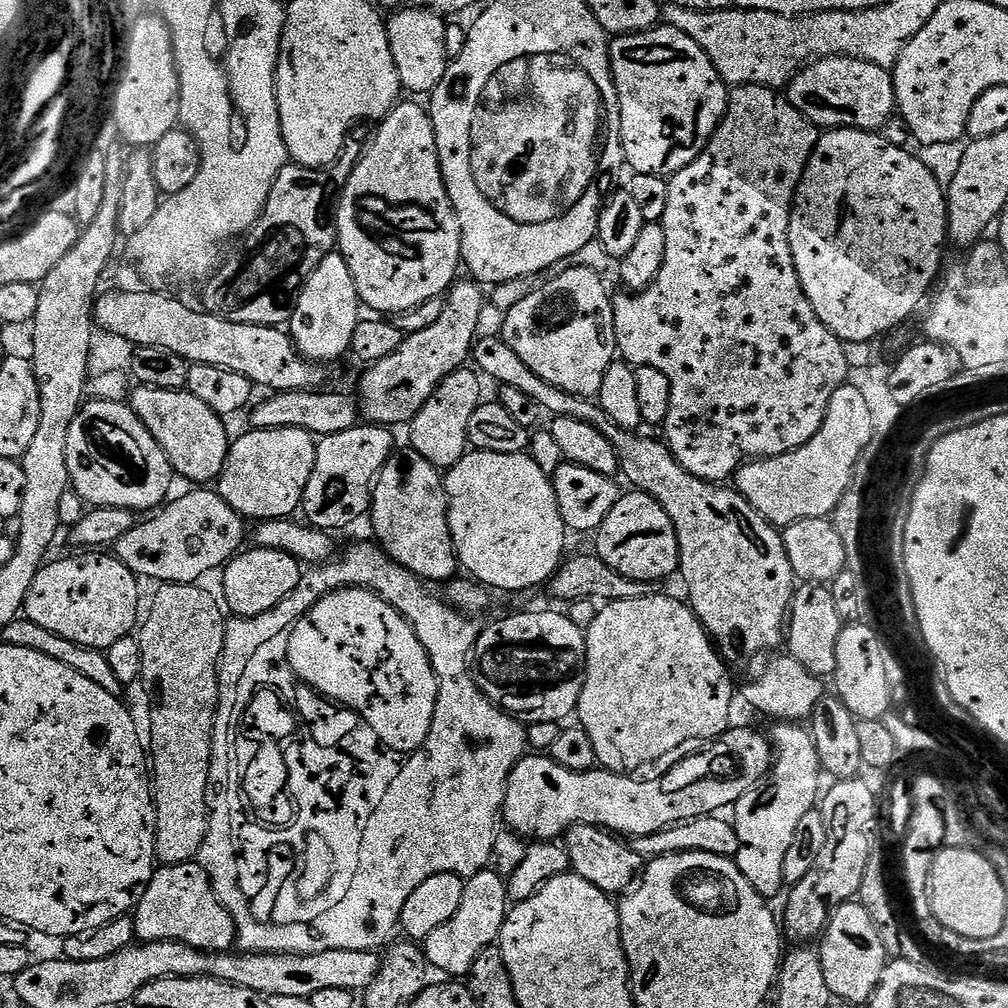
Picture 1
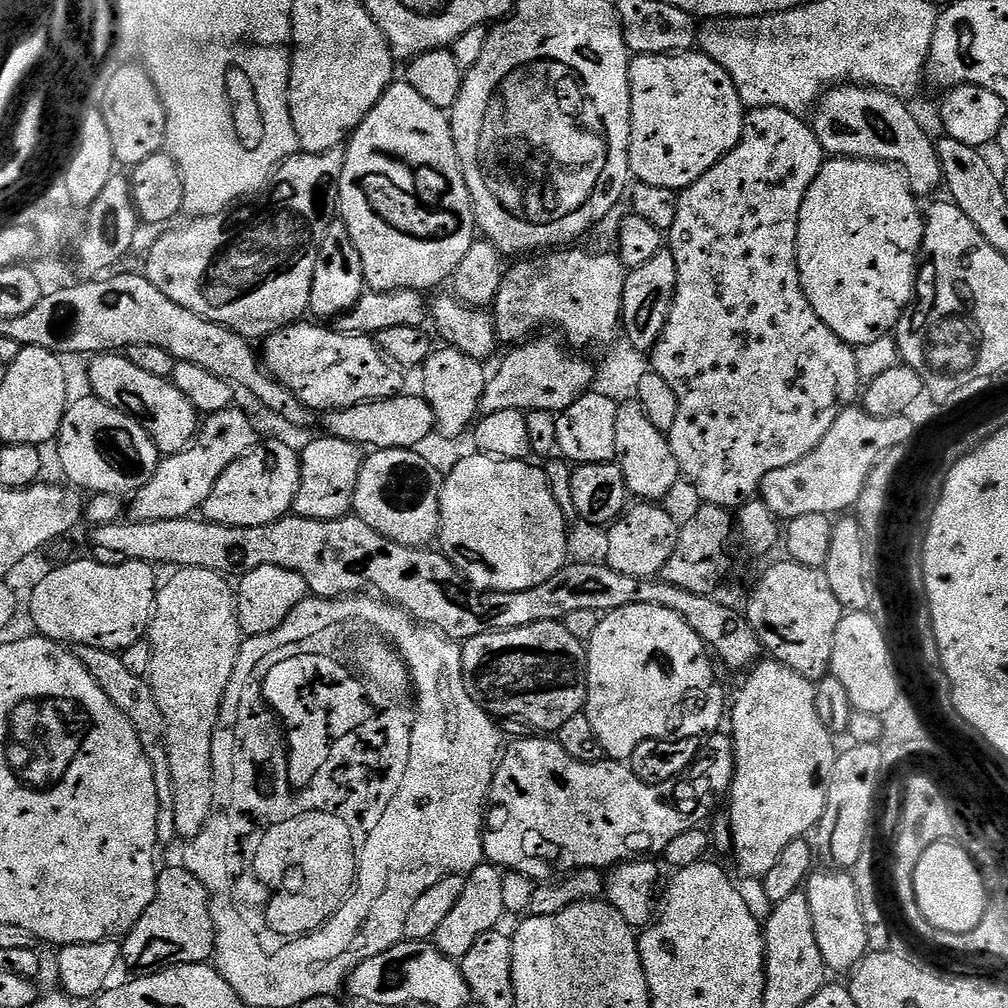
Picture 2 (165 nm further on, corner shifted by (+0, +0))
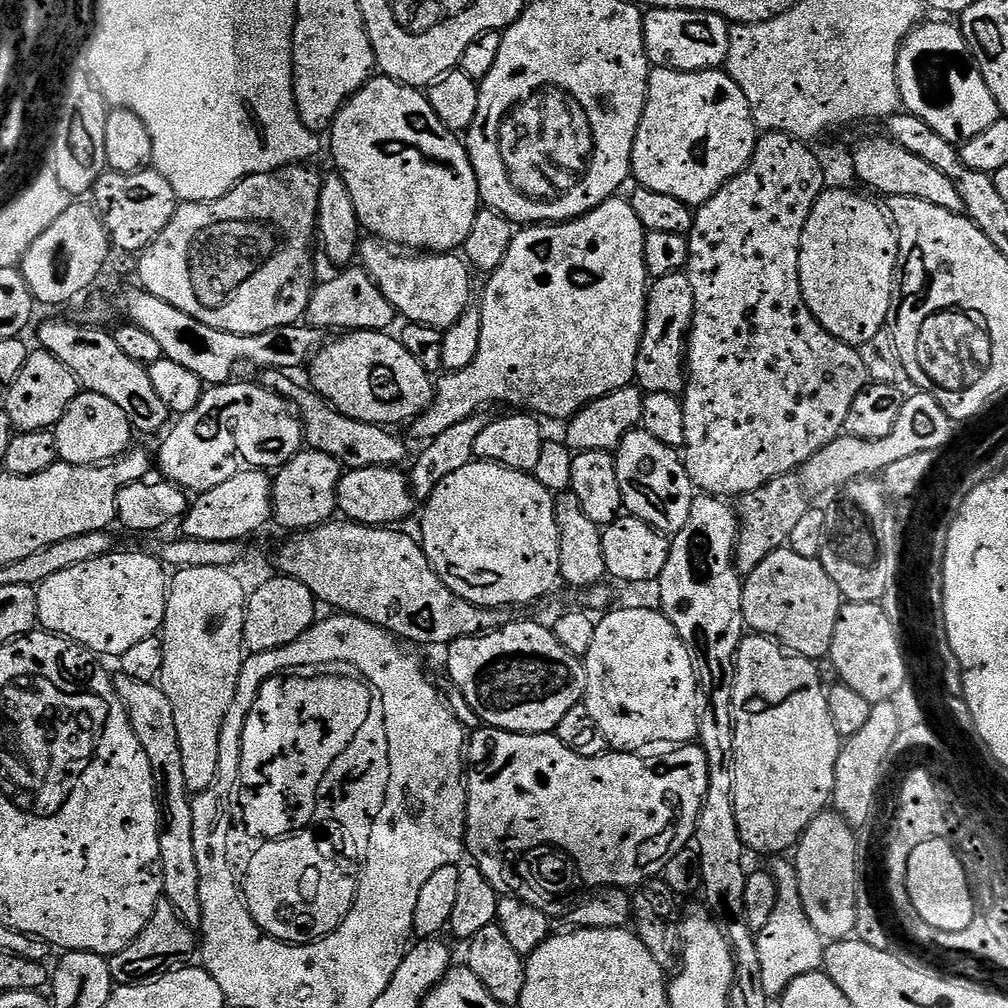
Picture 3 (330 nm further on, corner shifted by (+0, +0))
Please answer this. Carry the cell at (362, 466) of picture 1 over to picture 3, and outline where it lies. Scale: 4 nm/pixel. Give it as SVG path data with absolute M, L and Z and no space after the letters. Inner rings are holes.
M301 450L289 464L279 469L274 476L272 502L275 523L292 530L316 528L333 519L332 511L338 508L336 490L340 487L342 465L340 461L311 450Z

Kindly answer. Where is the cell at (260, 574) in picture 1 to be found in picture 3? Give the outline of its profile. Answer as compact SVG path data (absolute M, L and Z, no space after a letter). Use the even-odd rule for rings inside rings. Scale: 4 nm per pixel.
M276 574L266 586L250 597L244 606L244 646L249 653L278 650L306 634L316 623L318 601L312 591L293 576Z

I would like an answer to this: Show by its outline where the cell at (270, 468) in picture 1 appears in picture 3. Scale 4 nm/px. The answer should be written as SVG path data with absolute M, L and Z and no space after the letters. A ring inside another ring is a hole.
M245 470L222 482L222 486L214 486L209 492L199 493L191 501L187 515L183 517L183 535L206 542L247 541L247 536L254 535L267 520L273 519L273 485L273 477L267 471Z

